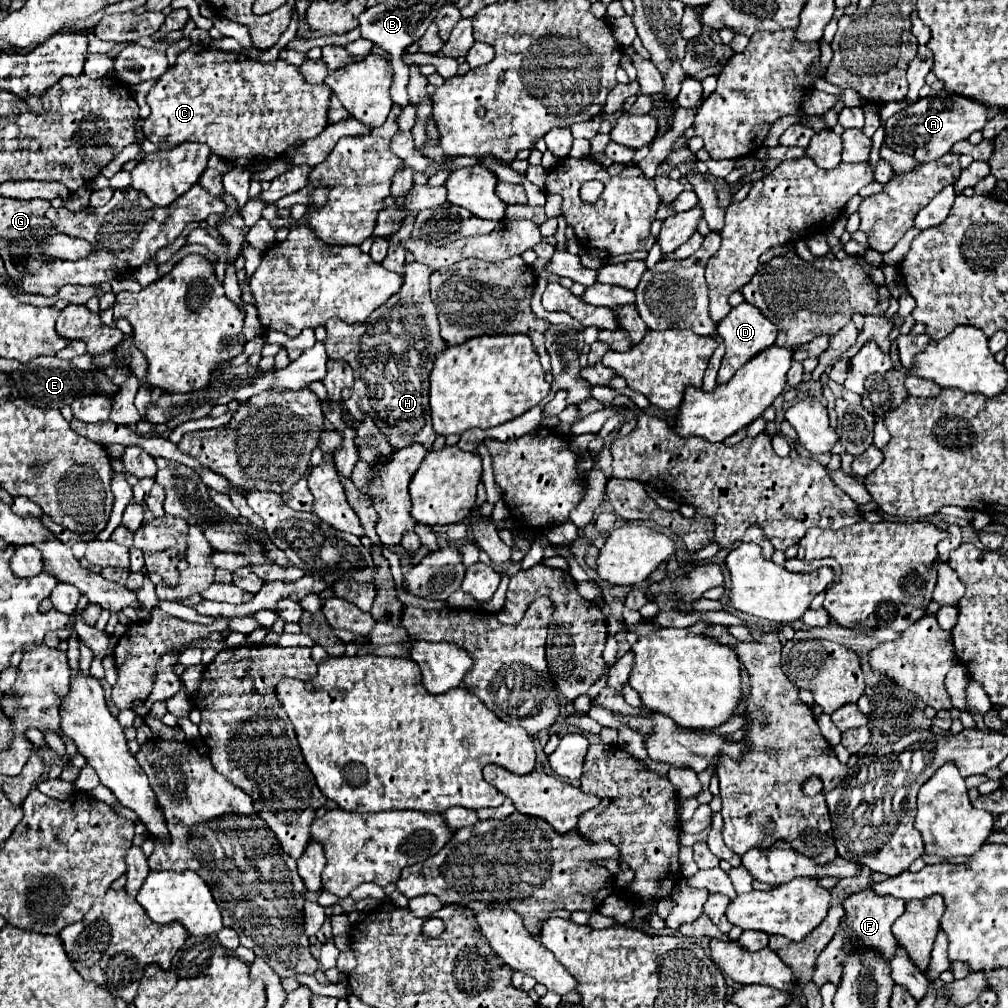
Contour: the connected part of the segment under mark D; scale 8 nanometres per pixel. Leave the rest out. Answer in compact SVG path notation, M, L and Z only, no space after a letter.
M743 302L735 308L731 308L731 312L719 322L717 326L719 330L719 336L723 338L725 346L727 346L727 352L723 356L723 362L721 362L721 368L719 368L719 374L717 374L717 382L719 384L725 384L733 378L733 374L743 366L747 364L747 360L751 360L753 356L757 356L759 352L767 350L771 344L775 344L775 338L777 338L777 328L775 324L771 324L755 306Z

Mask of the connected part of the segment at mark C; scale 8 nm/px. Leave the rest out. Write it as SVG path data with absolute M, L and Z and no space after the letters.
M191 44L177 56L175 66L171 66L149 90L147 104L151 108L151 116L143 122L143 134L159 150L175 148L183 142L203 142L215 156L233 166L245 168L261 162L273 162L293 142L319 136L327 126L329 98L331 92L323 84L313 86L305 82L299 68L285 60L261 64L255 60L241 60L241 54Z

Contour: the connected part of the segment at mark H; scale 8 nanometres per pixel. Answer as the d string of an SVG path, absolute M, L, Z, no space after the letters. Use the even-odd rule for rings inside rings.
M419 262L405 264L405 276L403 276L405 282L397 294L393 294L383 306L379 306L367 318L367 322L363 324L345 322L345 332L355 332L355 336L359 336L359 344L365 346L375 344L375 336L371 336L371 328L375 328L375 324L387 324L387 328L399 328L399 340L403 340L403 346L375 344L375 348L363 348L363 346L359 348L359 344L345 344L343 320L331 318L325 324L327 338L323 344L327 348L327 356L341 358L349 362L351 368L359 368L359 372L355 372L353 388L349 390L349 398L343 400L347 410L359 420L365 420L365 416L369 414L377 424L377 428L385 432L389 444L397 450L407 448L411 444L423 444L427 450L431 450L437 438L431 426L431 412L429 412L429 372L435 354L443 352L447 348L447 342L439 336L437 312L430 298L430 276L431 270ZM381 310L383 316L391 318L375 322L375 314Z

